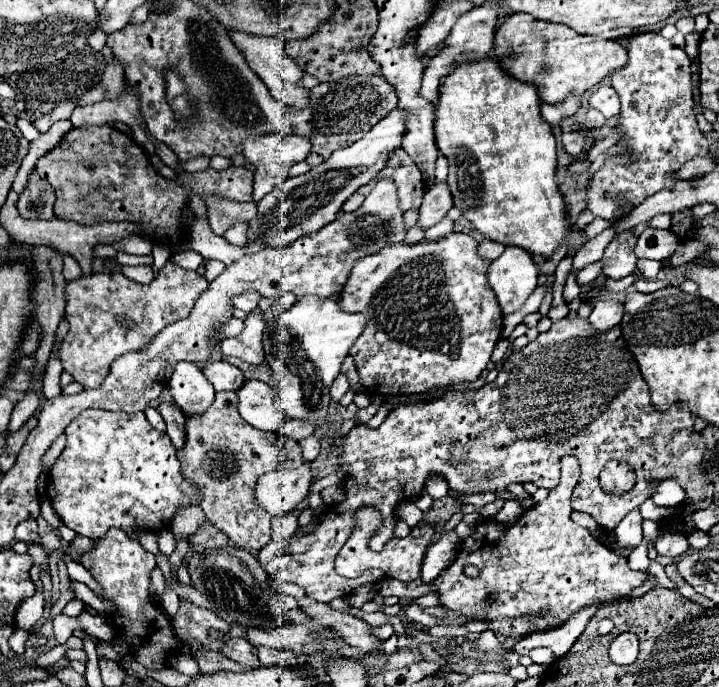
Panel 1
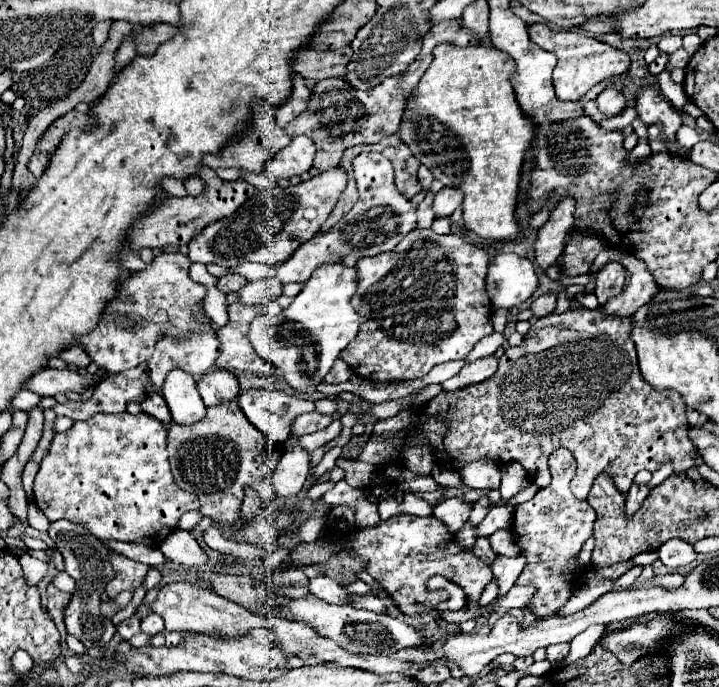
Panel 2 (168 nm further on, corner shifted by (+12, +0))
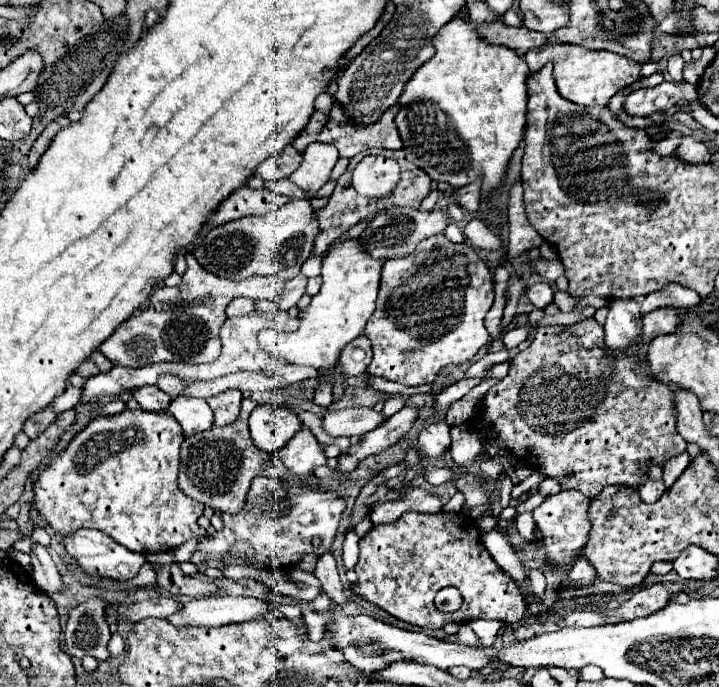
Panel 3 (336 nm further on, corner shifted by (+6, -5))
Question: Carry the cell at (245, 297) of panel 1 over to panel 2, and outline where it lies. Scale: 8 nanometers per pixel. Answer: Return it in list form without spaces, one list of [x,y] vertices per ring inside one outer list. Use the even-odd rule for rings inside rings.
[[[278,278],[248,282],[238,294],[240,294],[242,304],[266,304],[282,296],[282,282]]]

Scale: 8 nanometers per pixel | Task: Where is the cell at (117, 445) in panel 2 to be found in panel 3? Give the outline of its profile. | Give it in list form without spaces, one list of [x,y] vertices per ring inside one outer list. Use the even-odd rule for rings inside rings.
[[[126,409],[118,415],[96,417],[80,433],[76,433],[66,449],[58,451],[56,457],[42,469],[38,483],[34,483],[34,501],[56,533],[64,535],[82,527],[90,527],[104,531],[130,551],[172,551],[188,539],[204,535],[204,529],[196,523],[204,513],[204,505],[186,497],[176,487],[182,439],[182,427],[170,413]]]

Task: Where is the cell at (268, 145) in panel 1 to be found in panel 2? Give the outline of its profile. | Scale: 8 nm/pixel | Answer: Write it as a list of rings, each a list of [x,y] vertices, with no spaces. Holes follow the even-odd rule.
[[[296,136],[292,146],[280,150],[266,166],[266,174],[276,178],[292,178],[308,172],[312,168],[316,146],[308,136]]]

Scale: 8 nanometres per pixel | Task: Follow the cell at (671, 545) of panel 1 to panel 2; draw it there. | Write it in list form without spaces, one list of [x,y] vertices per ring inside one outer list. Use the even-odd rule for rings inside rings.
[[[672,538],[664,546],[660,546],[656,552],[658,552],[662,564],[668,568],[680,568],[680,566],[686,566],[696,560],[694,548],[688,542],[684,542],[682,538]]]

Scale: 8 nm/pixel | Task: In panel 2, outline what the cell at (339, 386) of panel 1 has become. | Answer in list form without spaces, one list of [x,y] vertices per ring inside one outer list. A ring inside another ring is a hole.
[[[338,358],[330,370],[330,374],[326,374],[324,382],[332,382],[332,384],[340,384],[340,382],[346,382],[348,378],[352,376],[352,370],[348,370],[346,362],[342,358]]]

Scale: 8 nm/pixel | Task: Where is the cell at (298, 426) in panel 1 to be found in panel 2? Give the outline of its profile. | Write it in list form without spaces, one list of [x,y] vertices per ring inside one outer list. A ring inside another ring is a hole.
[[[310,412],[310,414],[302,414],[294,420],[292,424],[292,434],[294,436],[304,436],[310,432],[318,432],[324,430],[332,424],[332,416],[320,414],[320,412]]]

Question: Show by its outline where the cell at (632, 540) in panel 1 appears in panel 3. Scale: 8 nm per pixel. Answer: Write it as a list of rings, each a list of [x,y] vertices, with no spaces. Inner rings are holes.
[[[646,479],[646,483],[642,483],[642,487],[638,489],[640,499],[642,499],[644,503],[656,503],[656,501],[662,497],[664,491],[666,491],[666,487],[664,487],[662,479],[658,479],[658,481]]]

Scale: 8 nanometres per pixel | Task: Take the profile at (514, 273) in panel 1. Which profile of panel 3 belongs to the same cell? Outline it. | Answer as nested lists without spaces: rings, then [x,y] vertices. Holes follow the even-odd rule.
[[[544,281],[542,283],[534,283],[532,287],[528,287],[524,291],[524,295],[526,295],[526,301],[532,303],[534,307],[538,307],[538,309],[546,307],[552,301],[552,297],[554,297],[552,287],[548,283],[544,283]]]

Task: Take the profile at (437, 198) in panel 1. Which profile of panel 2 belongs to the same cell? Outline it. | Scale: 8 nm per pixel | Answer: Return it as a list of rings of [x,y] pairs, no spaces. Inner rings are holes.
[[[442,188],[436,196],[434,196],[434,214],[438,216],[452,216],[454,210],[462,204],[462,194],[456,188]]]

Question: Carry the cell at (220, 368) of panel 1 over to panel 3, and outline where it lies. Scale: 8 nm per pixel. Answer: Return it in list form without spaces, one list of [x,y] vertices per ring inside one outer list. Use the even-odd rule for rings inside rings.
[[[228,389],[224,393],[208,397],[206,401],[214,411],[214,425],[230,425],[240,413],[242,393],[238,389]]]

